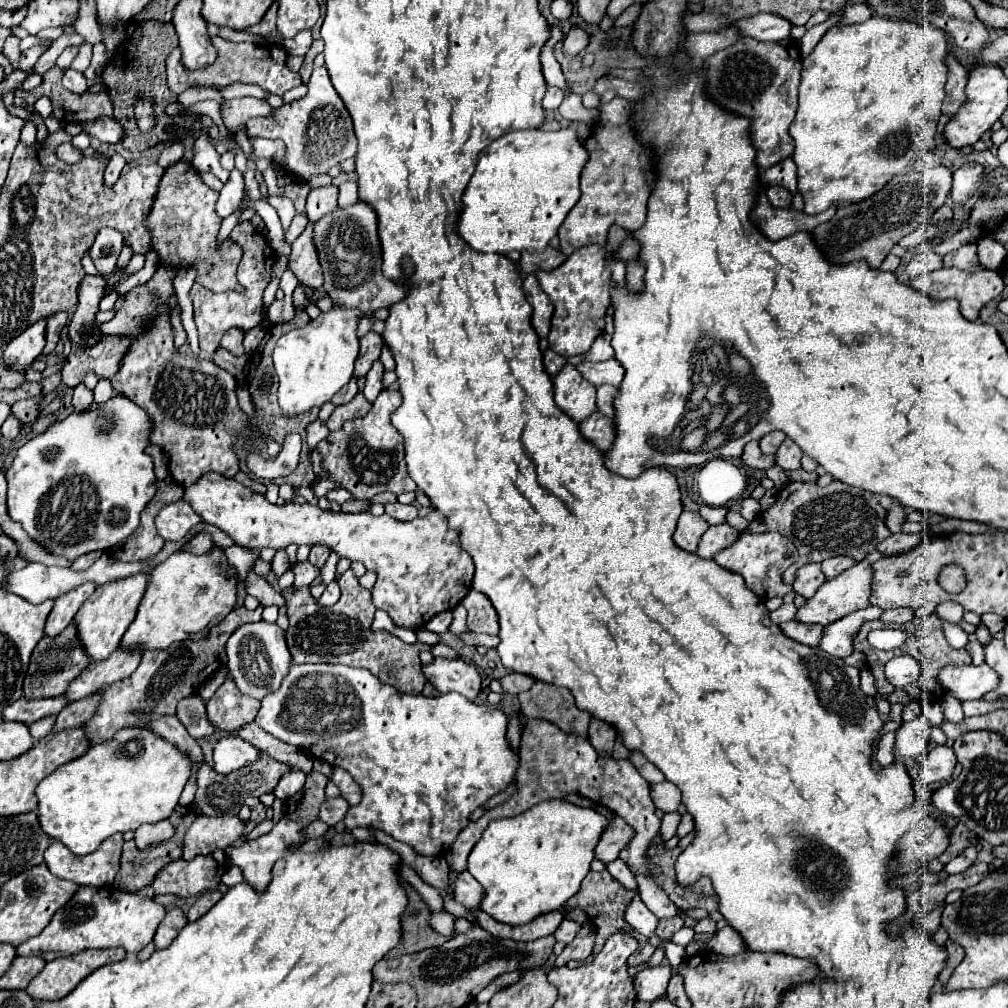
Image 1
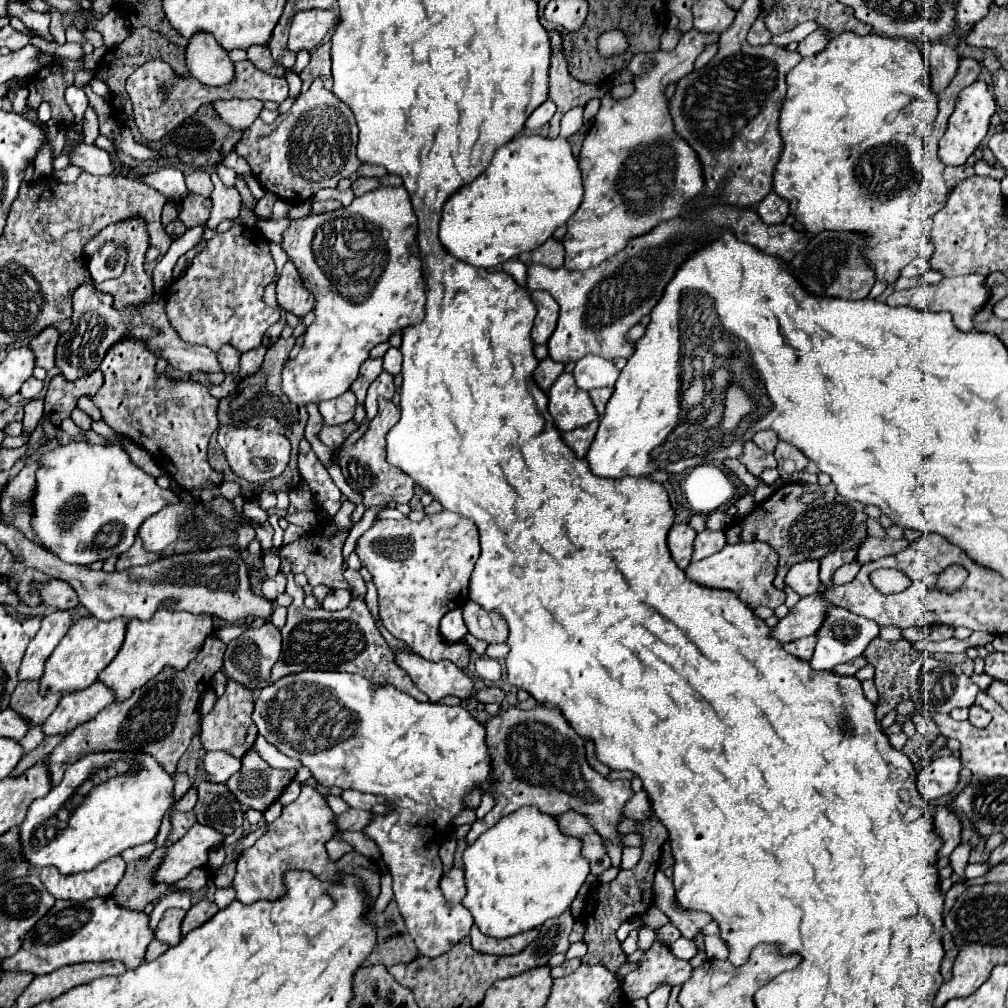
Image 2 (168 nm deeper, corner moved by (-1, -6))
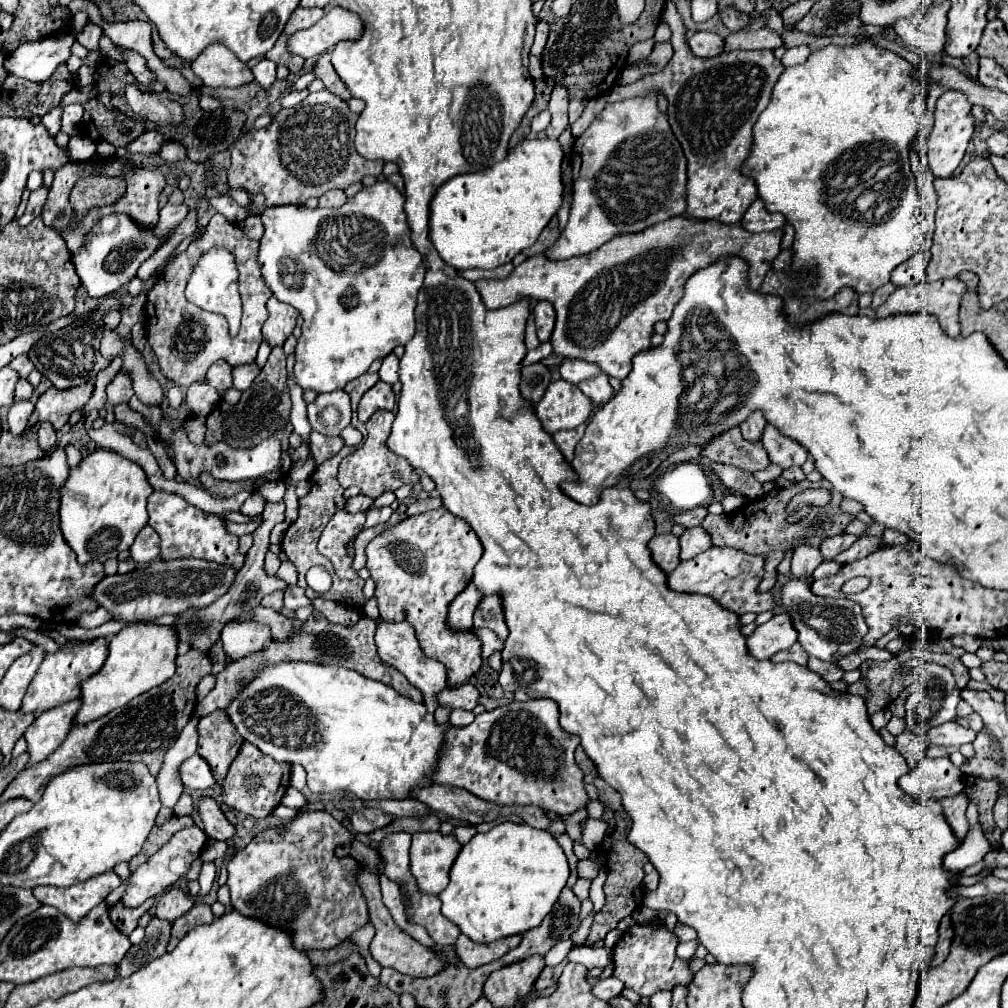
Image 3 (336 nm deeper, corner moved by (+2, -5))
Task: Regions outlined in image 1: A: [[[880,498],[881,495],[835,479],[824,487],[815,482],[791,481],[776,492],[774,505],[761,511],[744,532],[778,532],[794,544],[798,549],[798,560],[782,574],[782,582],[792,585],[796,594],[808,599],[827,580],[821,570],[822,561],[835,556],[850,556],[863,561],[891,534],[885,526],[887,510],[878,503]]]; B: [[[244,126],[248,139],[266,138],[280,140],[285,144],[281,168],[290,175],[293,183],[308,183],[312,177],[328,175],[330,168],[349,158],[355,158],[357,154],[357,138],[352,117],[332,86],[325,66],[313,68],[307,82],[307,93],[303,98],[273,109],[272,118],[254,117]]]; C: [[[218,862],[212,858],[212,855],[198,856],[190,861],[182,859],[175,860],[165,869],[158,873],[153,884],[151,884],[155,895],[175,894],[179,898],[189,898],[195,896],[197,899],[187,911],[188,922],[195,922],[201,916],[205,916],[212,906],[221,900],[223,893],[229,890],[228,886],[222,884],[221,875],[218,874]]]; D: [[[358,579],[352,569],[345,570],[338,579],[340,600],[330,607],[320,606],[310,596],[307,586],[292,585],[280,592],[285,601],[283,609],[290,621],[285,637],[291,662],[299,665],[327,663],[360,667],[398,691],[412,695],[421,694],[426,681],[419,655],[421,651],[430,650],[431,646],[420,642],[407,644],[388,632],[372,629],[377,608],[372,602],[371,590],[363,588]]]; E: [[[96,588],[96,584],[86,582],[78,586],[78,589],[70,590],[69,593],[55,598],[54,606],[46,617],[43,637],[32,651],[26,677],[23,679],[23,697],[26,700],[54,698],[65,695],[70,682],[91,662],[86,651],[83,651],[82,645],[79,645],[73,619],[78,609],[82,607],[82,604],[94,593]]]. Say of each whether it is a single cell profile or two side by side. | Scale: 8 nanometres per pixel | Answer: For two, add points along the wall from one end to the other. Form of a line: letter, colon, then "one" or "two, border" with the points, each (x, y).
A: two, border (820, 563), (818, 561), (808, 561), (799, 566), (794, 571), (792, 584)
B: one
C: two, border (223, 892), (217, 888), (209, 889), (196, 897)
D: one
E: two, border (72, 623), (56, 636), (43, 637)

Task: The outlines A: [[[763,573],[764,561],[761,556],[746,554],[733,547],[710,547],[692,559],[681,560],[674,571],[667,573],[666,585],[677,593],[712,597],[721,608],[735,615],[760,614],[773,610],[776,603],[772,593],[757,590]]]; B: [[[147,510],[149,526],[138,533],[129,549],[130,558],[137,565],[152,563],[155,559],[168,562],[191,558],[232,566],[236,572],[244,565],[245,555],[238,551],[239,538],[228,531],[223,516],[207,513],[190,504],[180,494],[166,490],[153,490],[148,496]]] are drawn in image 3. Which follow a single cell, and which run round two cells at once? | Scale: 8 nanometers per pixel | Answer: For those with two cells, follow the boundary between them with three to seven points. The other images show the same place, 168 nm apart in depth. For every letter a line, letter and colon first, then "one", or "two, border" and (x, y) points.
A: one
B: two, border (148, 526), (159, 536), (159, 558)

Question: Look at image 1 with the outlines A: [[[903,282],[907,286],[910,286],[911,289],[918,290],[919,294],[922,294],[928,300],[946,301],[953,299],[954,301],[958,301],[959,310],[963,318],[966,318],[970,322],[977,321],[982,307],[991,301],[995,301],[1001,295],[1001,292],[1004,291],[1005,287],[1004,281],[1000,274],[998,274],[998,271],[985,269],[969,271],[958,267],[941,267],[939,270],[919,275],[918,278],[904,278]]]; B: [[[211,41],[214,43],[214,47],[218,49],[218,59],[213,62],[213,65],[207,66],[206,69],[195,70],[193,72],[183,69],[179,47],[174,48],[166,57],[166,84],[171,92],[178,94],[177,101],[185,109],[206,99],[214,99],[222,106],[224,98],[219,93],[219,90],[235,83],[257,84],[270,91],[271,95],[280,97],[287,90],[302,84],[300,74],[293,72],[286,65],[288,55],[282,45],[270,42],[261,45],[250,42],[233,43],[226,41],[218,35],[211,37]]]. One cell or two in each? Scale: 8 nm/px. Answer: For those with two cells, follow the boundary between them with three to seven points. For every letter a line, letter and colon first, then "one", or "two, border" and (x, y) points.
A: one
B: two, border (218, 91), (209, 87), (192, 86), (178, 94)

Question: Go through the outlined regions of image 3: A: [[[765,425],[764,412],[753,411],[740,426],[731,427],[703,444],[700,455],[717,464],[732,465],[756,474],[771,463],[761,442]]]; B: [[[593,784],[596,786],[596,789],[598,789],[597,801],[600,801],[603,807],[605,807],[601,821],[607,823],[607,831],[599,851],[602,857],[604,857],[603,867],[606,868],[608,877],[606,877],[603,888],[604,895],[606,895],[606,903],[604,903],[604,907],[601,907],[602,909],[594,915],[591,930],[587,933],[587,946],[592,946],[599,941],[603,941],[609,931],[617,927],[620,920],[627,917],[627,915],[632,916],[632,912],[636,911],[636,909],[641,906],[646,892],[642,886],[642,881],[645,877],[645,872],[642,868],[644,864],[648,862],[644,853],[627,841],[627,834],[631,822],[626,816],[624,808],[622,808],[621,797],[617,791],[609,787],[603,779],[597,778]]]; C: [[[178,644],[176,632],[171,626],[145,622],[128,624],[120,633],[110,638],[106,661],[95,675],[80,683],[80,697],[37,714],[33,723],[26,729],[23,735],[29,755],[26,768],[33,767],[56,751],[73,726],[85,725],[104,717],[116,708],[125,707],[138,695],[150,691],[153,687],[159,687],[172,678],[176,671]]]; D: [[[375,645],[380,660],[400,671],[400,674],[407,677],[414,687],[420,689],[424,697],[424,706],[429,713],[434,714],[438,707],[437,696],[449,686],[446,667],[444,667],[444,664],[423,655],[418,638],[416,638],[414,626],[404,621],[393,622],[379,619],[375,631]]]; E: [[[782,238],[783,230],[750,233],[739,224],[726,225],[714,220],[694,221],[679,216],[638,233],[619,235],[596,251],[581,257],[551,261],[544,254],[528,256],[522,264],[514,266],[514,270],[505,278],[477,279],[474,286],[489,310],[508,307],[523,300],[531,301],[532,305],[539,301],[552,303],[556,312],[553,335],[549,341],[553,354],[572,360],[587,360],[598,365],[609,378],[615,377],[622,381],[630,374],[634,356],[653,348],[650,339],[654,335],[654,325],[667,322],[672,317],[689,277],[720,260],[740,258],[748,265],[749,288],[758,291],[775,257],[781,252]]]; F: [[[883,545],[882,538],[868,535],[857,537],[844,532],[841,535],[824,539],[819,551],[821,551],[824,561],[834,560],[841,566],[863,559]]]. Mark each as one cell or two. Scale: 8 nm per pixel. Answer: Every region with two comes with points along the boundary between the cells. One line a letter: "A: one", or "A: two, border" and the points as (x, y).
A: two, border (739, 426), (740, 433), (748, 440), (760, 440)
B: one
C: two, border (79, 698), (80, 703), (74, 715), (73, 725)
D: one
E: one
F: two, border (858, 537), (848, 548), (839, 552), (832, 559)

